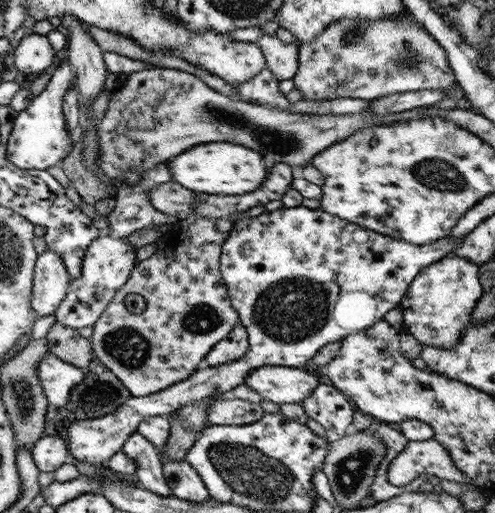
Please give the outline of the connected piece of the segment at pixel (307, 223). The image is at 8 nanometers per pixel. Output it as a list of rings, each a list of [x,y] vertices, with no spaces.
[[[298,206],[295,208],[280,208],[279,210],[263,211],[257,216],[243,218],[235,220],[232,223],[232,227],[228,232],[228,236],[223,241],[220,246],[220,257],[219,257],[219,271],[221,279],[223,280],[223,285],[227,290],[227,297],[229,298],[230,306],[233,307],[234,312],[238,316],[238,323],[241,327],[245,329],[246,336],[248,339],[248,349],[247,352],[237,360],[229,362],[223,365],[217,366],[204,366],[197,368],[192,372],[191,376],[176,382],[172,386],[165,388],[164,390],[155,392],[154,394],[141,397],[130,397],[125,400],[117,409],[113,410],[105,416],[100,416],[99,418],[77,420],[73,424],[69,425],[69,430],[65,432],[66,435],[66,448],[68,449],[69,459],[75,458],[79,462],[87,462],[91,465],[100,465],[106,460],[109,460],[117,451],[121,450],[123,443],[129,438],[130,434],[136,432],[138,423],[141,422],[145,417],[148,416],[168,416],[170,412],[179,409],[185,405],[191,405],[193,403],[199,403],[211,395],[224,395],[231,388],[243,384],[243,379],[245,378],[246,372],[252,370],[253,367],[260,366],[278,366],[278,367],[289,367],[289,368],[302,368],[312,356],[327,343],[340,342],[345,336],[363,331],[365,328],[370,328],[375,322],[382,320],[383,316],[391,308],[398,307],[401,301],[401,296],[404,296],[409,284],[411,284],[412,279],[417,275],[423,268],[429,266],[429,264],[434,264],[437,260],[442,259],[445,255],[449,255],[451,251],[455,249],[462,242],[463,237],[443,237],[437,239],[435,242],[427,243],[424,245],[414,245],[406,243],[405,241],[395,240],[393,237],[382,235],[381,233],[373,232],[372,230],[366,228],[359,228],[356,224],[351,224],[349,221],[341,220],[337,218],[337,215],[329,214],[325,212],[320,207],[311,209],[307,207]]]

